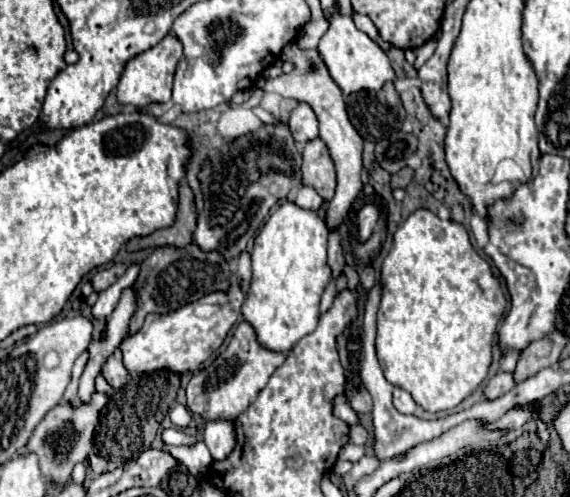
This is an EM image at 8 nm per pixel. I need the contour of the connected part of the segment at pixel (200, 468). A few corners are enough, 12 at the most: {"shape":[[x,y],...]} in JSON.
{"shape":[[200,441],[192,447],[162,445],[162,451],[182,461],[202,479],[212,455]]}

